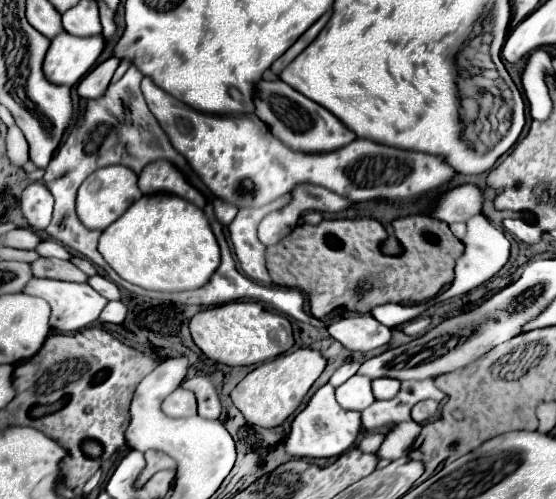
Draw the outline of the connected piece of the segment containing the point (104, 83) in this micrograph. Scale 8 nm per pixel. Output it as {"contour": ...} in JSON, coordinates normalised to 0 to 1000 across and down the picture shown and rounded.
{"contour":[[[194,116],[187,120],[183,128],[176,128],[169,140],[162,140],[140,168],[140,188],[147,196],[180,196],[191,176],[194,176],[194,164],[205,148],[205,140],[212,136],[216,120],[212,116]]]}

